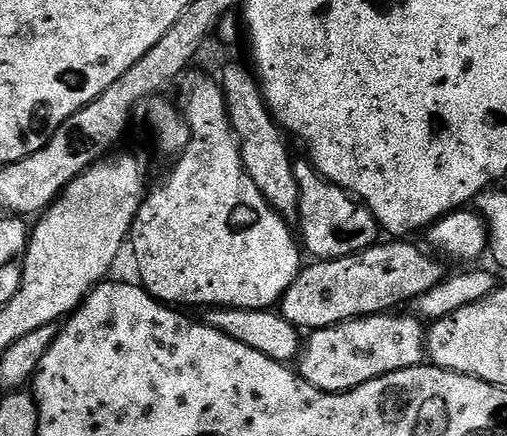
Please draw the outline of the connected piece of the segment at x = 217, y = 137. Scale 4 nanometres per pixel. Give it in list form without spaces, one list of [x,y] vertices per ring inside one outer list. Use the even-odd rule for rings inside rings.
[[[200,77],[189,87],[188,93],[189,97],[185,99],[184,109],[182,108],[183,120],[190,130],[188,144],[183,146],[181,152],[184,154],[177,159],[176,166],[172,169],[172,174],[164,181],[164,186],[157,193],[149,192],[145,196],[144,201],[140,204],[138,215],[132,224],[130,249],[132,245],[132,253],[136,256],[136,269],[140,272],[140,277],[138,277],[139,284],[148,290],[150,296],[157,297],[159,301],[173,307],[204,305],[203,307],[219,307],[222,309],[272,309],[279,306],[287,288],[294,283],[302,270],[302,262],[300,263],[300,253],[302,257],[301,246],[298,244],[293,230],[292,233],[288,230],[291,229],[289,222],[285,221],[284,218],[280,217],[269,207],[262,195],[262,191],[258,191],[258,187],[254,187],[254,179],[250,179],[250,175],[242,163],[240,141],[236,138],[236,133],[232,129],[232,124],[228,118],[226,99],[223,91],[220,90],[219,80],[212,78],[211,81],[208,77]]]

